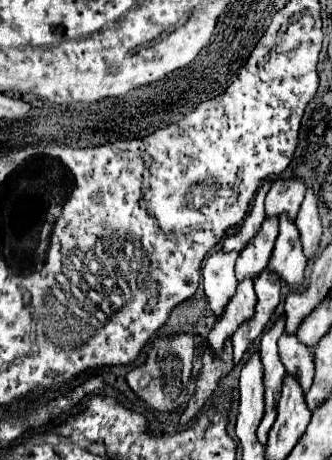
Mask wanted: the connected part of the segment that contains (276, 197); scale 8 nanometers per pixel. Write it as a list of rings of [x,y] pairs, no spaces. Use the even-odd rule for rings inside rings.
[[[277,179],[273,187],[267,193],[265,199],[265,215],[281,217],[283,213],[295,221],[295,215],[303,203],[305,197],[305,185],[299,179]]]

